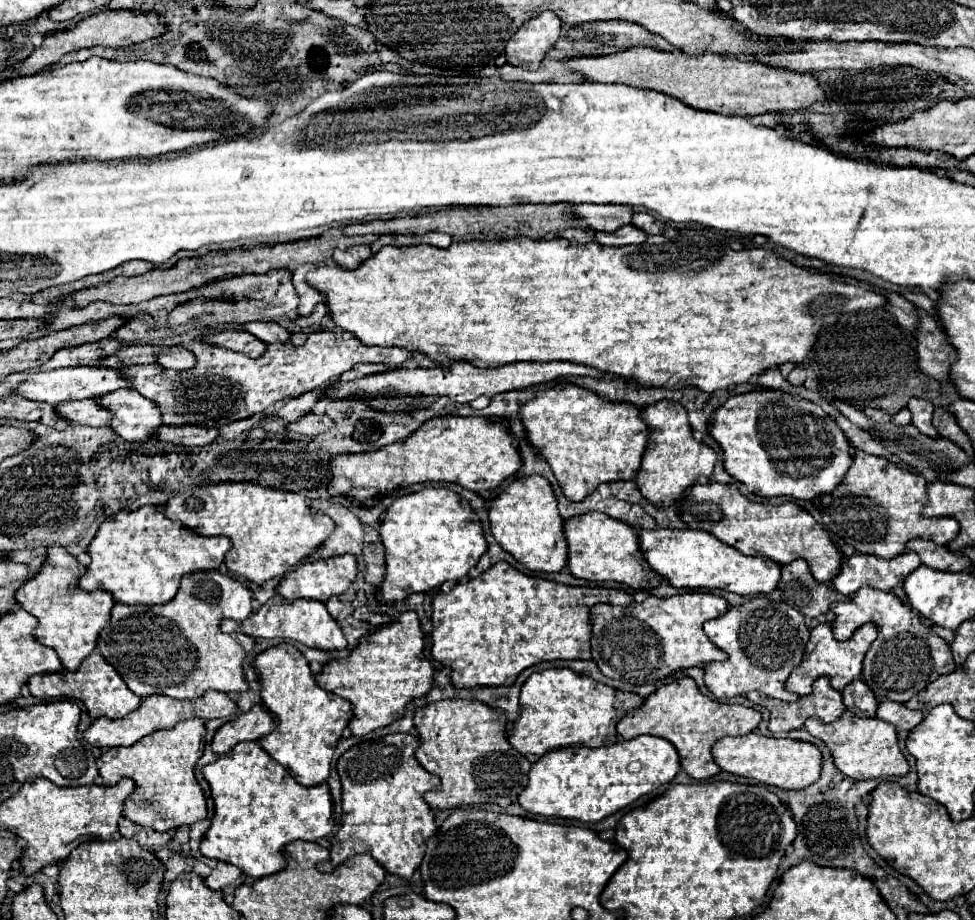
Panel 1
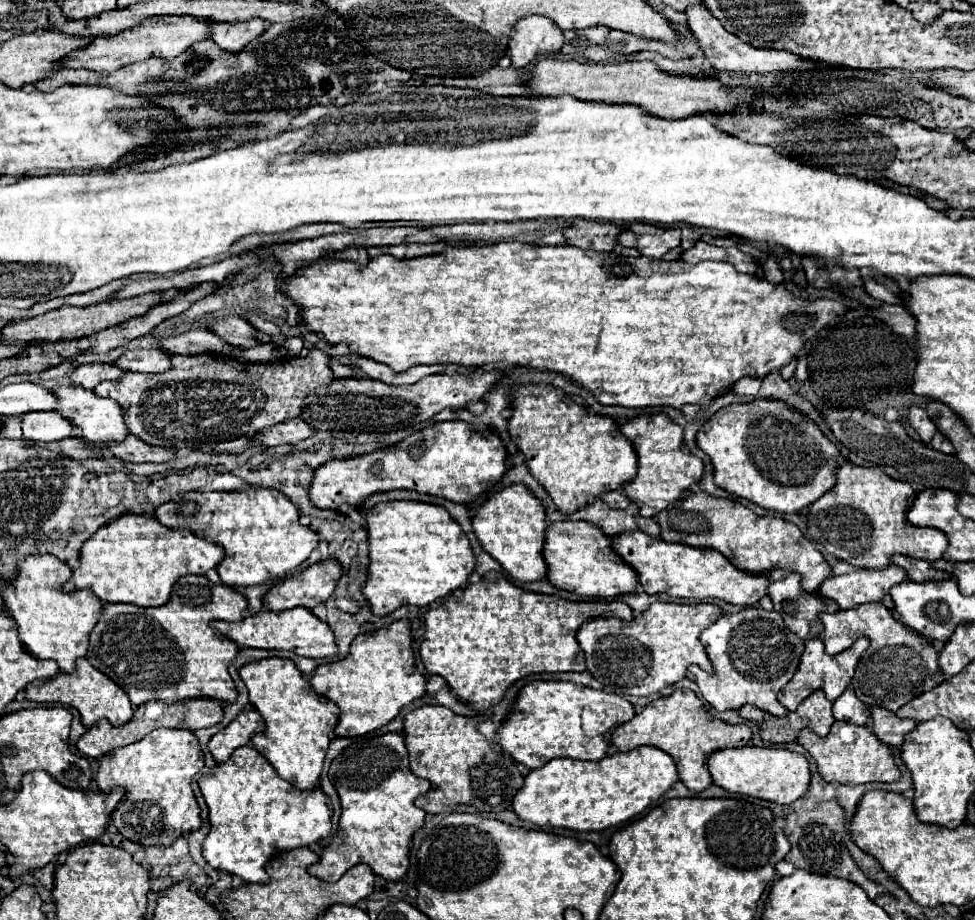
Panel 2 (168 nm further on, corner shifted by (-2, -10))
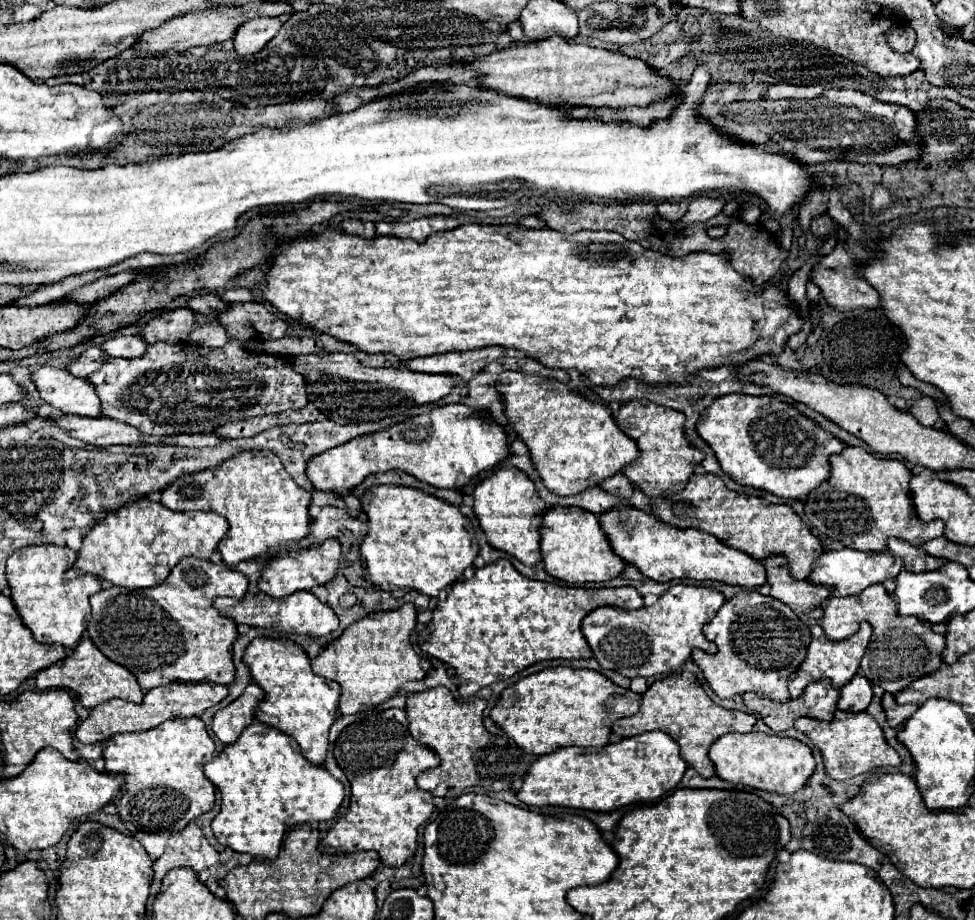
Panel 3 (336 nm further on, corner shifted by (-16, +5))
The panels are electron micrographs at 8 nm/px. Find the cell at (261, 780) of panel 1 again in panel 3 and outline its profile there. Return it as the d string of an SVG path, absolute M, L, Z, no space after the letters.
M258 720L248 726L234 744L224 746L224 750L206 764L206 778L220 790L222 806L212 820L212 832L222 846L232 848L234 852L248 852L266 860L274 860L280 852L282 836L290 826L312 824L332 820L344 800L344 786L322 766L310 764L302 754L294 738L288 734L266 726Z

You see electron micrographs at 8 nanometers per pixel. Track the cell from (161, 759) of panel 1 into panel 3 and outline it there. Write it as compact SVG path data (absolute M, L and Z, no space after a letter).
M172 718L140 734L116 734L104 742L106 772L124 774L124 786L114 798L118 816L150 834L180 832L214 806L214 786L204 776L204 764L214 758L214 742L200 718Z

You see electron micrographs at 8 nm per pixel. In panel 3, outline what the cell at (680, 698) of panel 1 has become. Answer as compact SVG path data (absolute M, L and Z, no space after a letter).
M680 672L680 674L672 674L672 676L664 676L664 678L656 680L642 696L640 710L634 716L616 720L616 724L612 724L612 732L620 738L638 736L648 730L666 732L678 742L680 756L684 758L684 762L688 766L692 766L700 776L710 778L710 776L714 776L714 764L708 758L710 744L728 732L750 732L754 728L754 724L756 724L754 714L726 710L726 708L714 704L712 698L704 692L704 688L696 682L694 674Z

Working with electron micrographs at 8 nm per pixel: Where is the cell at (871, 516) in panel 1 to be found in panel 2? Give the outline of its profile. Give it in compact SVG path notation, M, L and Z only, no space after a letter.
M842 463L836 471L836 485L808 507L806 537L816 543L818 551L866 569L888 567L896 553L936 561L944 555L948 537L942 531L914 527L906 521L914 499L916 491L910 483L896 481L876 467Z

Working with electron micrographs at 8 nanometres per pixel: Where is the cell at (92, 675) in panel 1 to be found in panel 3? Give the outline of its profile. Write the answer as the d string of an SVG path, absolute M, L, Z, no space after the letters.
M82 636L80 644L72 650L72 656L66 656L62 662L52 664L50 668L38 672L36 676L36 686L40 690L48 690L48 688L68 688L72 690L82 706L86 708L94 708L100 702L112 700L112 698L124 698L128 702L142 702L142 688L136 684L136 676L132 676L132 672L128 672L124 666L104 658L98 648L92 644L92 640L88 640L88 636Z

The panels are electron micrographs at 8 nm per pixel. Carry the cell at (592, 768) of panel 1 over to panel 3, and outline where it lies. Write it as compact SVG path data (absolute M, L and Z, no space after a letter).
M644 732L608 744L602 750L560 748L540 756L528 770L518 800L526 806L564 806L610 812L634 802L652 802L670 794L686 772L678 744L664 732Z

